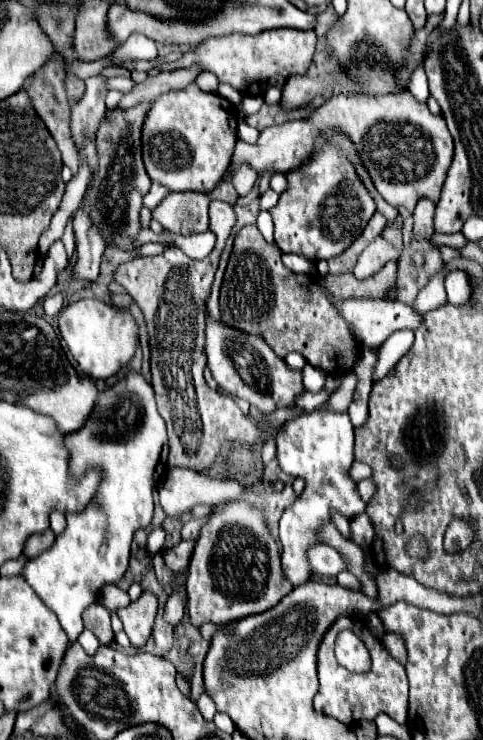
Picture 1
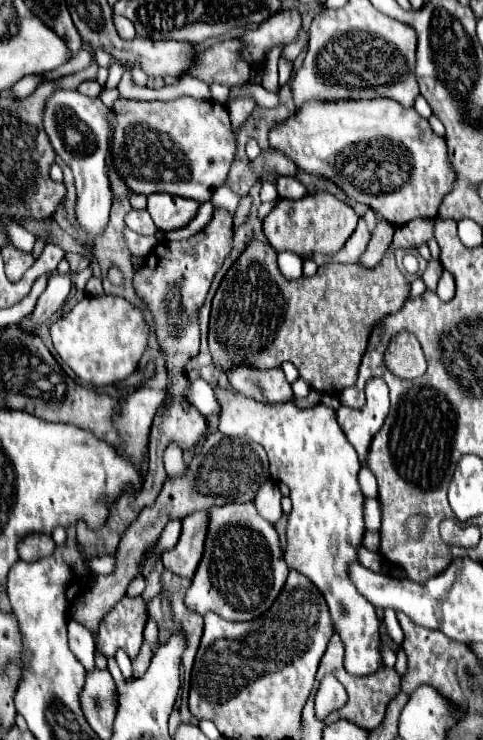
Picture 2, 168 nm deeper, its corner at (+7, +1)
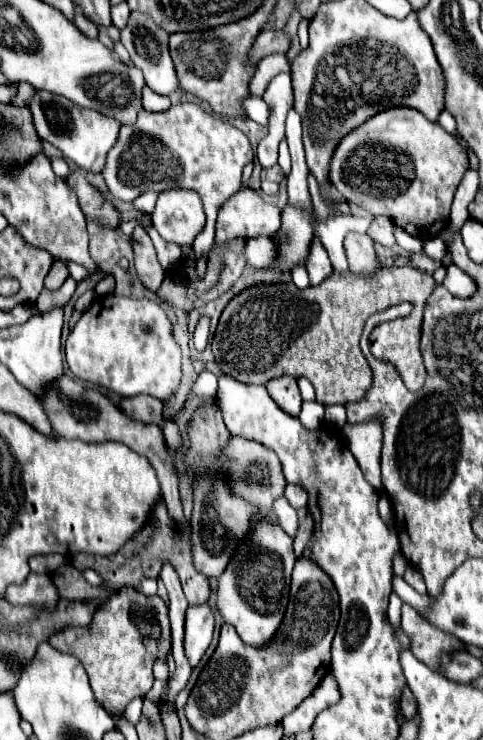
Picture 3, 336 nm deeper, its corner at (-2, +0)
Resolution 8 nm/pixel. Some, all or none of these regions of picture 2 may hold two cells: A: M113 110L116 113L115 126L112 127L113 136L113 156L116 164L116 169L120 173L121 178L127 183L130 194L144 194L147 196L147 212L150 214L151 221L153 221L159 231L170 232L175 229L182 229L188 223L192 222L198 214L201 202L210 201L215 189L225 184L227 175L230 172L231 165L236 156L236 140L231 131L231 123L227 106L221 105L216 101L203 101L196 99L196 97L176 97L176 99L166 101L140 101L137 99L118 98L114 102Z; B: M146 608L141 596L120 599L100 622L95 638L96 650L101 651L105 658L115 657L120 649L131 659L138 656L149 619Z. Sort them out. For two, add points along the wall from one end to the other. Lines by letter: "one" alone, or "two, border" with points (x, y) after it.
A: two, border (146, 195), (152, 192), (168, 192), (181, 197), (193, 198), (200, 202)
B: one

